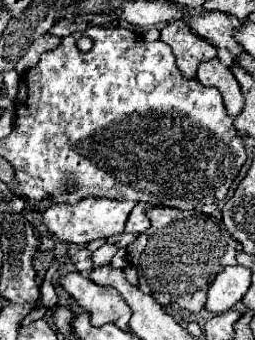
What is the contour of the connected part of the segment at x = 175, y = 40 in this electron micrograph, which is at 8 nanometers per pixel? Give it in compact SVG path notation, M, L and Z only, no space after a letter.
M186 21L168 23L162 29L160 39L170 45L176 57L176 67L184 77L196 77L198 65L216 57L216 47L210 41L204 41L196 31L192 31Z

